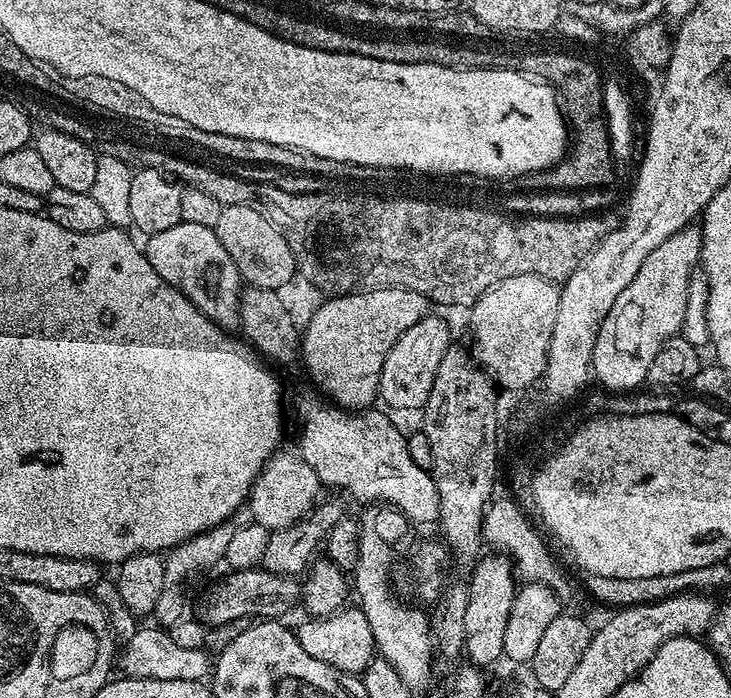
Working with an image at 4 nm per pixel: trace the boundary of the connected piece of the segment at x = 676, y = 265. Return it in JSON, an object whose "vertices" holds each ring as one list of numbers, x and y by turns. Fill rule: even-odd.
{"vertices":[[696,226,676,232,646,256,633,282,614,300,595,336,592,355,593,377,603,389,625,393,641,387,658,350,681,331,692,287,692,267,697,267,701,254,701,238]]}

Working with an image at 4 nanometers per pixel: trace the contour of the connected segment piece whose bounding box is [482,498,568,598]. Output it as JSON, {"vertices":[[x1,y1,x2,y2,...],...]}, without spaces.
{"vertices":[[511,498,493,499,484,512,483,543,493,544,497,553,506,554,517,577,523,583,545,584,550,590,554,590,557,596,567,597,568,580,564,577,563,570,556,565,551,550,544,545,543,538,536,533,535,526,528,521,527,514,529,513]]}

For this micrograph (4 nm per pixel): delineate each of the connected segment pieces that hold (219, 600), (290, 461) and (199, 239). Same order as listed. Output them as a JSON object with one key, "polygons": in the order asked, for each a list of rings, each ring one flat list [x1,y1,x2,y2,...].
{"polygons":[[[263,567,247,568,241,572,232,570,225,580,212,584,196,600,195,619,208,628,217,628,234,618,280,618,302,600,302,584,297,577,283,576,264,571]],[[277,451,275,456,264,463,264,468,252,483,251,493,246,501,251,519,269,530,289,528,292,524,300,523,321,499,322,485,318,474,310,470,310,466,300,455,292,453,291,456,284,451]],[[182,222,178,226,170,226,170,230,158,230,158,234,148,236,142,244,145,260,150,262,153,273,159,276,163,283,174,286,190,301,195,308,202,310,206,318,210,318,219,328,235,329,240,322,240,294,242,281,238,266,234,266,234,258,226,254,226,246,216,237,215,228,198,226,195,222]]]}

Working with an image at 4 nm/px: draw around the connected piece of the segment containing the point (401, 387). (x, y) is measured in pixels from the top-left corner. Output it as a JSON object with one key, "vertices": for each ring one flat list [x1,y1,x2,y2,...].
{"vertices":[[429,314,414,322,414,326,404,331,398,342,394,342,392,349,384,355,379,399,384,399,389,404,389,409,397,408,400,412,423,409,430,398,430,386,434,386,438,365,442,363,442,358,452,343,452,332,442,317]]}

